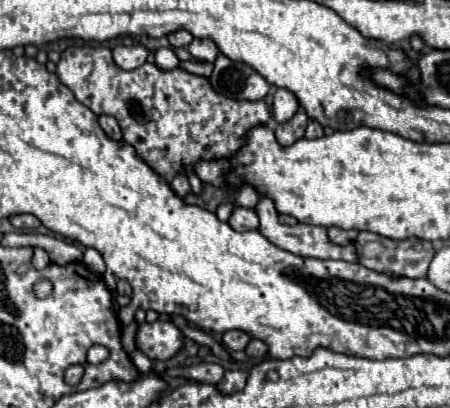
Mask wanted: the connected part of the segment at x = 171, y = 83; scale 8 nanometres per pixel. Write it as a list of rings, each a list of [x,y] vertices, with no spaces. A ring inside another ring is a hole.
[[[72,46],[56,70],[60,82],[68,86],[76,100],[96,114],[110,114],[118,120],[122,136],[136,152],[168,182],[184,166],[198,160],[230,158],[242,146],[246,130],[270,122],[266,100],[230,100],[216,94],[204,76],[188,74],[182,68],[158,70],[154,64],[142,64],[136,70],[122,70],[114,64],[106,46]]]

